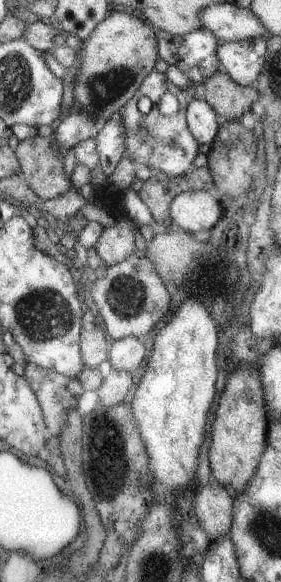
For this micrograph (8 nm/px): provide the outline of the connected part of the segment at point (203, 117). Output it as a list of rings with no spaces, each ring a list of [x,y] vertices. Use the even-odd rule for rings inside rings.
[[[194,99],[186,108],[190,132],[198,144],[210,145],[217,136],[220,119],[214,109],[203,99]]]

